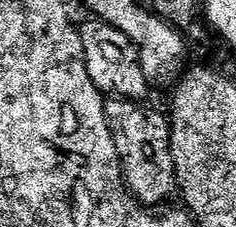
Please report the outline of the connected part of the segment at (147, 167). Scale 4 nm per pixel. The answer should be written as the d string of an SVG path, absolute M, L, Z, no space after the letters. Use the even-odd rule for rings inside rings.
M111 98L106 101L107 121L117 146L119 165L123 167L123 183L127 191L144 206L163 204L177 192L175 167L171 153L171 122L155 108L146 108L138 100Z

